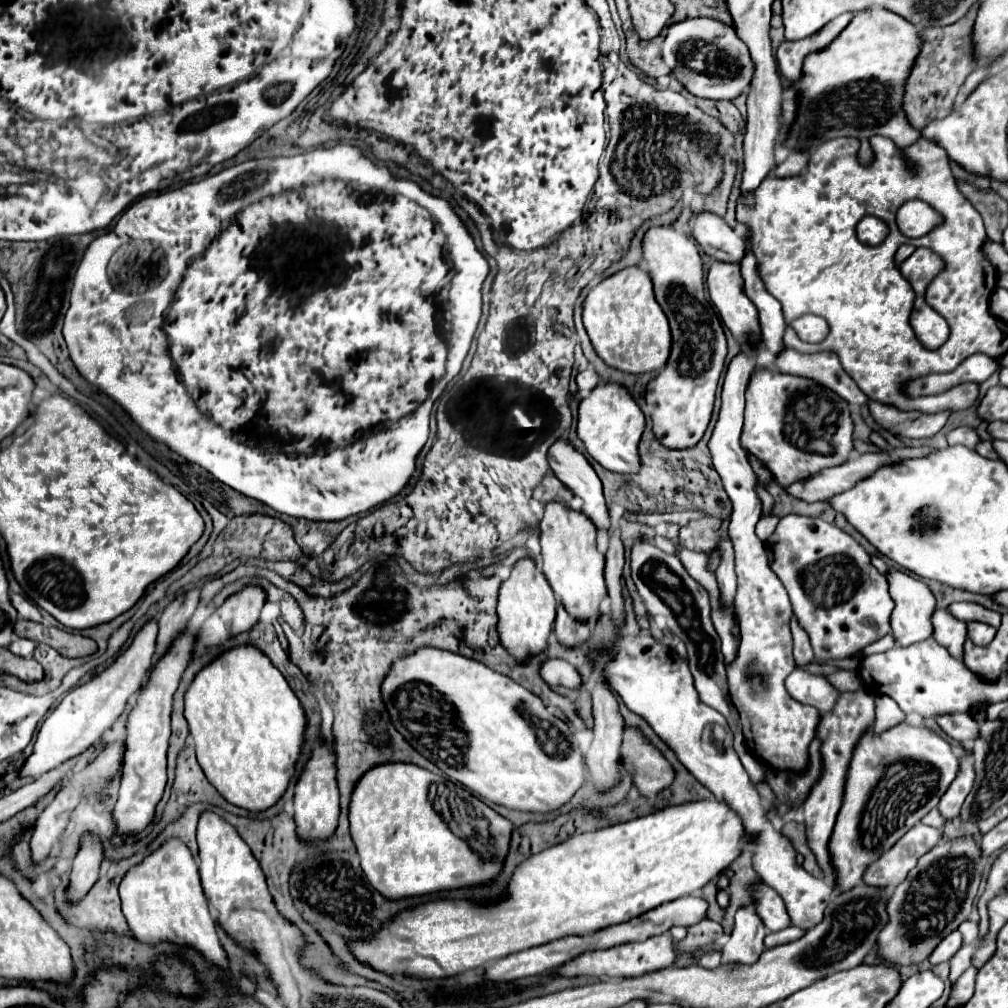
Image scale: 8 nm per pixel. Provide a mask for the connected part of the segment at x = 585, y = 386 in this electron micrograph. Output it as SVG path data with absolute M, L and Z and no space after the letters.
M588 367L586 371L580 371L580 373L576 375L576 383L578 383L578 395L582 397L582 395L590 393L590 391L598 385L598 375L596 375L594 369Z

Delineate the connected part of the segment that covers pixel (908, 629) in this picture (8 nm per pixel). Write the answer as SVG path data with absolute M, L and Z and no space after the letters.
M890 569L886 573L886 579L890 585L890 597L894 601L890 625L892 625L892 635L894 635L896 643L902 647L908 647L908 645L918 643L922 639L928 639L932 633L930 617L932 617L932 611L936 609L936 599L932 595L930 587L924 581L920 581L918 577L910 575L910 573L902 573L900 569Z

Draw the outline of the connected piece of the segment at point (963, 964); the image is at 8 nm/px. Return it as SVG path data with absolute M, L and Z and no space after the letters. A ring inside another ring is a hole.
M972 945L972 947L962 947L960 953L950 959L950 975L948 975L948 979L950 979L952 987L954 987L956 979L970 967L970 957L972 957L970 953L972 953L972 949L976 949L976 945ZM964 953L966 953L966 955L964 955Z

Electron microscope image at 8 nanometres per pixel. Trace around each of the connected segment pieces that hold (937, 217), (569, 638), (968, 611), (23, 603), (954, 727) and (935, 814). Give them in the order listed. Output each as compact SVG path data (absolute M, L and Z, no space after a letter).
M920 199L906 201L898 211L898 227L908 237L924 237L942 223L944 217L932 205Z
M562 605L558 607L558 615L556 615L556 623L554 623L554 635L566 647L574 647L574 645L584 643L590 635L590 627L592 627L592 623L578 621Z
M952 603L950 613L960 619L960 621L980 621L980 623L988 623L992 627L1000 627L1000 613L998 611L990 611L978 603Z
M12 593L12 595L10 595L10 601L12 601L12 605L14 605L14 609L18 611L20 617L24 617L24 619L28 619L28 621L42 621L40 611L38 611L36 605L32 605L26 597Z
M968 713L938 715L938 717L936 717L936 723L940 725L940 729L942 729L948 737L952 737L952 739L956 739L956 741L960 741L960 743L964 743L964 741L974 741L976 735L978 735L978 727L980 727Z
M932 809L932 811L922 819L922 823L924 823L924 825L930 825L930 827L936 827L936 829L944 829L942 819L944 819L944 825L946 825L946 817L942 817L938 809Z

